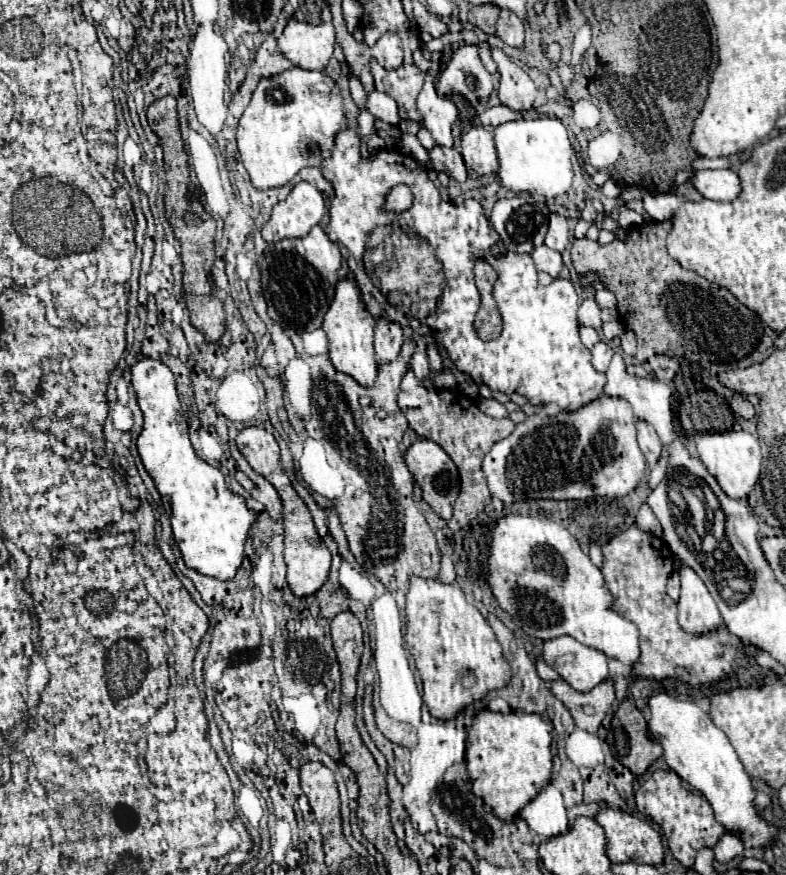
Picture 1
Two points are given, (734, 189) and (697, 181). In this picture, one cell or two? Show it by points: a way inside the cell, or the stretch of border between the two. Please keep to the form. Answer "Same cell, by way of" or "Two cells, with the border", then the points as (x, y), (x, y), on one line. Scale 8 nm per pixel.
Same cell, by way of (718, 185)

